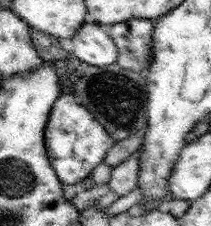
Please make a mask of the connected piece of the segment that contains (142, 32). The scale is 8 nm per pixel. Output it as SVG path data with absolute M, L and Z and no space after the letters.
M130 19L107 28L118 51L118 64L124 69L148 71L152 56L152 32L154 21Z

